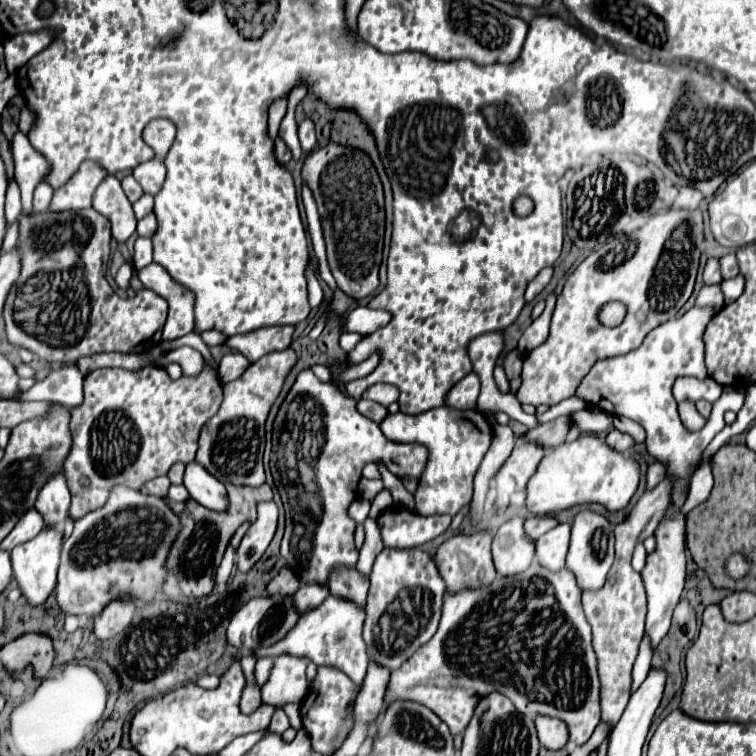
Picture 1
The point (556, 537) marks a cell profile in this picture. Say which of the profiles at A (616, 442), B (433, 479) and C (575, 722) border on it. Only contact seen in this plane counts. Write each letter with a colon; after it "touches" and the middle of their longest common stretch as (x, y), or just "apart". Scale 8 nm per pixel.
A: apart
B: apart
C: touches (547, 567)

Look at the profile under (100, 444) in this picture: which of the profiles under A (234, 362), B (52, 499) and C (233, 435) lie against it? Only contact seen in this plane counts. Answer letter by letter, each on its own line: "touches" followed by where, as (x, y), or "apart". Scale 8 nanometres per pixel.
A: touches (219, 377)
B: touches (68, 489)
C: touches (208, 420)

